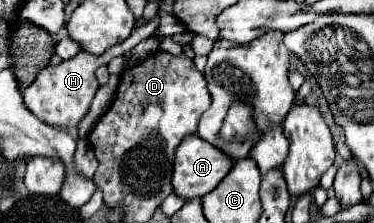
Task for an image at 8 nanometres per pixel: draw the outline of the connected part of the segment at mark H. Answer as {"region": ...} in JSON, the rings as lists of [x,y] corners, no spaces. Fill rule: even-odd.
{"region":[[[156,17],[154,21],[150,21],[150,23],[134,29],[128,39],[124,39],[122,43],[110,47],[110,49],[108,49],[106,53],[102,53],[102,55],[92,55],[92,53],[80,51],[76,57],[66,59],[66,61],[62,61],[60,65],[46,65],[46,67],[38,73],[36,81],[22,91],[22,99],[24,99],[26,109],[28,109],[30,113],[34,113],[40,121],[46,121],[48,125],[58,125],[58,127],[62,127],[62,129],[76,127],[76,125],[82,121],[82,117],[88,113],[90,101],[94,99],[94,93],[96,93],[96,89],[98,89],[98,81],[96,81],[94,71],[96,71],[100,65],[108,65],[114,57],[124,55],[124,53],[130,53],[130,49],[132,49],[134,45],[138,45],[140,41],[152,37],[156,25],[158,25],[158,17]]]}

